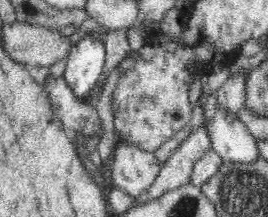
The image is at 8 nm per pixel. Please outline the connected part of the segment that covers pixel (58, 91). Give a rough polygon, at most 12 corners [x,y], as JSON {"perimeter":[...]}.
{"perimeter":[[65,75],[44,78],[56,117],[69,135],[95,136],[97,110],[80,102]]}

